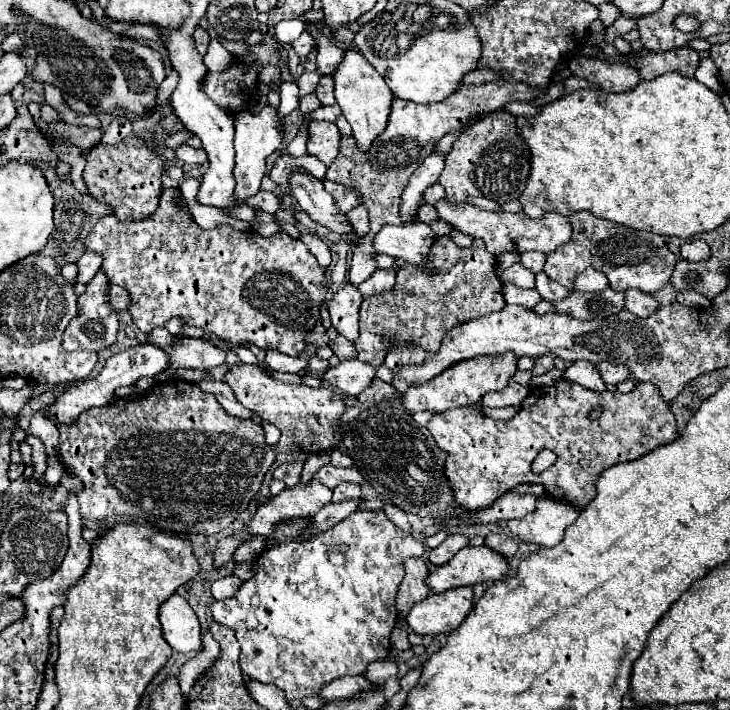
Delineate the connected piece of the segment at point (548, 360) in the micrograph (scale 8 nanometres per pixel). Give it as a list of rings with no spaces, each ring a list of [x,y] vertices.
[[[546,354],[546,356],[536,358],[536,364],[534,364],[532,372],[534,372],[534,376],[540,376],[540,374],[552,370],[552,368],[554,368],[554,356],[552,354]]]

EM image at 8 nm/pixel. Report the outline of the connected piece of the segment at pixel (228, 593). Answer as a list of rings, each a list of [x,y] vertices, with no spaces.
[[[226,576],[226,578],[218,578],[212,582],[212,596],[216,600],[224,600],[224,598],[232,598],[232,594],[236,594],[236,590],[240,588],[240,578],[236,576]]]

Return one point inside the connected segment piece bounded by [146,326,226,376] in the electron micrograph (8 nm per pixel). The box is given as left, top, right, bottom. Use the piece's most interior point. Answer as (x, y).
(182, 352)

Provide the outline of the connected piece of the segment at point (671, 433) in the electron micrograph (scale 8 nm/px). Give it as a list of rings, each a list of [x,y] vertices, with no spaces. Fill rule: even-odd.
[[[558,380],[550,386],[536,386],[534,394],[530,394],[524,400],[524,408],[508,422],[492,420],[470,408],[454,408],[454,410],[446,410],[442,414],[434,414],[434,418],[428,422],[426,428],[434,436],[436,444],[448,454],[446,466],[444,466],[444,476],[454,494],[454,502],[464,510],[486,508],[494,500],[498,500],[504,492],[508,492],[524,482],[542,484],[554,500],[564,500],[578,508],[584,508],[588,502],[592,502],[596,498],[596,480],[600,478],[600,474],[606,468],[620,464],[620,462],[630,462],[630,460],[642,458],[644,454],[652,452],[654,448],[670,444],[678,438],[676,418],[668,406],[668,402],[664,402],[664,398],[656,390],[656,386],[652,386],[650,382],[638,382],[636,388],[628,394],[610,392],[610,390],[606,390],[604,394],[598,394],[580,384],[574,384],[568,380]],[[596,406],[604,406],[604,414],[598,420],[592,420],[590,412]],[[544,448],[554,450],[558,454],[558,460],[546,472],[534,474],[532,462],[538,456],[538,452]]]

